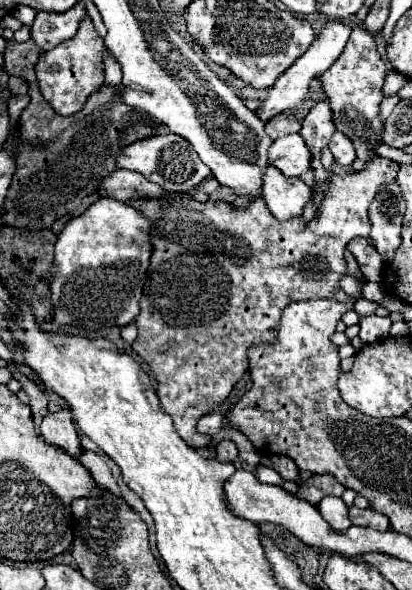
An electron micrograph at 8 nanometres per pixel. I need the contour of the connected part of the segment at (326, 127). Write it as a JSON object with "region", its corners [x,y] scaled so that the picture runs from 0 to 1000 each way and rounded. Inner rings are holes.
{"region":[[[794,169],[784,173],[769,173],[750,193],[740,197],[735,203],[735,224],[726,224],[740,241],[750,244],[755,258],[760,258],[760,292],[765,292],[765,305],[769,308],[794,308],[799,305],[799,292],[789,292],[789,285],[779,281],[779,254],[799,244],[803,231],[813,224],[813,210],[808,210],[808,190],[803,190],[803,180]]]}

